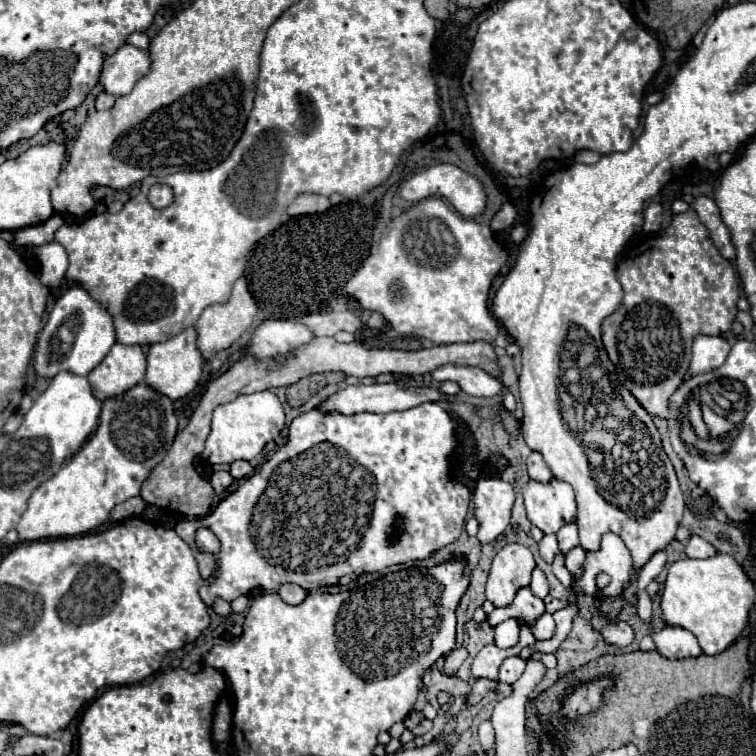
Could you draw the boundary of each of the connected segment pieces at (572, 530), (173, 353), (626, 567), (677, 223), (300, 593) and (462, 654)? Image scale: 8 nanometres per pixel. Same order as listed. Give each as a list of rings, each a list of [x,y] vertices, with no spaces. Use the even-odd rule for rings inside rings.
[[[565,525],[563,529],[559,529],[557,533],[557,541],[559,541],[559,555],[567,555],[573,547],[579,545],[579,537],[577,537],[577,525]]]
[[[189,327],[183,333],[175,335],[173,339],[169,339],[165,343],[155,343],[149,347],[145,383],[151,389],[155,389],[157,393],[169,397],[171,401],[177,401],[177,399],[183,399],[185,395],[189,395],[197,387],[201,369],[203,369],[203,359],[195,345],[195,329]]]
[[[607,533],[601,541],[601,549],[595,553],[587,553],[585,565],[583,565],[583,577],[579,581],[573,581],[573,589],[585,595],[597,595],[601,593],[603,597],[619,597],[623,589],[637,579],[637,571],[631,565],[631,555],[629,549],[615,537],[613,533]],[[597,573],[607,573],[611,577],[611,583],[599,591],[595,587],[595,577]]]
[[[689,209],[687,213],[673,215],[669,227],[657,235],[649,247],[625,257],[617,267],[617,279],[623,287],[623,301],[619,309],[603,321],[603,345],[617,369],[621,385],[631,391],[631,395],[651,417],[667,419],[669,397],[687,375],[693,339],[697,335],[723,335],[735,321],[739,311],[737,275],[731,261],[721,257],[721,253],[715,249],[709,231],[699,221],[697,213]]]
[[[285,583],[279,587],[279,597],[289,605],[299,605],[307,597],[307,591],[303,591],[299,585]]]
[[[459,647],[459,649],[453,649],[447,659],[445,659],[445,673],[451,675],[451,673],[457,673],[457,669],[461,667],[461,663],[467,659],[467,649],[465,647]]]

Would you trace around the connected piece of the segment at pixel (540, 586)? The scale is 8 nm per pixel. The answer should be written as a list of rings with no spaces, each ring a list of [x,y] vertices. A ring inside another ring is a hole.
[[[533,571],[533,577],[531,577],[531,583],[529,583],[531,591],[537,595],[537,597],[545,597],[549,593],[549,585],[547,585],[547,579],[545,579],[545,573],[543,571]]]

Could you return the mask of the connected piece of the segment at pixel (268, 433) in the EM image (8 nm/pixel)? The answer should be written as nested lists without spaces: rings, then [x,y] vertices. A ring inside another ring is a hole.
[[[259,391],[259,393],[251,393],[251,395],[239,395],[235,401],[215,407],[211,433],[205,441],[203,459],[211,465],[217,465],[217,463],[231,465],[237,459],[251,461],[253,457],[257,457],[263,451],[263,447],[271,439],[275,439],[281,433],[283,427],[285,427],[285,413],[283,413],[283,405],[275,393]]]

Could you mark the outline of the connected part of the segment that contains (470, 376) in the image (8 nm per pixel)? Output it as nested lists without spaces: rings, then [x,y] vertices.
[[[445,365],[443,369],[435,369],[431,373],[431,377],[437,381],[437,383],[443,383],[443,381],[455,381],[461,385],[461,391],[467,393],[467,395],[473,395],[473,397],[495,397],[503,391],[503,383],[485,373],[483,369],[479,367],[463,367],[463,365]]]

